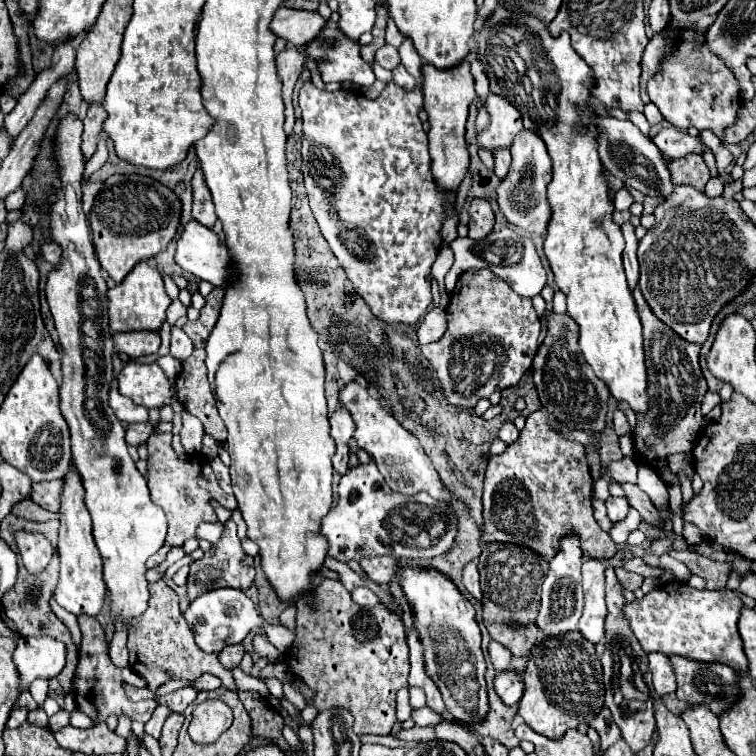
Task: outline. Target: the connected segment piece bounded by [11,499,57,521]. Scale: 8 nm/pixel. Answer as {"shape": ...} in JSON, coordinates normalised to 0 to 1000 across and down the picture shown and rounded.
{"shape":[[[30,660],[22,668],[17,668],[15,673],[22,684],[30,684],[36,689],[65,689],[65,687],[75,687],[75,679],[65,679],[60,673],[52,673],[41,660]]]}

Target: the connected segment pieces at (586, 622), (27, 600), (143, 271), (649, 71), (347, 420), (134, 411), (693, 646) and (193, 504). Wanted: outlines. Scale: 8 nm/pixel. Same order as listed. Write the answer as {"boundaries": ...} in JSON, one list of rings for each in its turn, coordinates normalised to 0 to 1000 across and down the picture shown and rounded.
{"boundaries":[[[[776,739],[771,745],[771,784],[774,800],[771,813],[763,824],[763,835],[771,845],[782,848],[784,853],[792,851],[800,840],[800,747],[790,739]]],[[[75,734],[70,737],[70,745],[49,763],[38,761],[33,755],[33,750],[25,750],[25,758],[22,758],[22,769],[17,774],[15,782],[9,782],[4,787],[4,808],[12,819],[20,821],[25,837],[30,843],[38,843],[38,840],[52,840],[52,837],[62,837],[62,840],[70,840],[73,845],[81,845],[86,853],[89,853],[89,864],[102,864],[102,856],[94,845],[94,837],[89,832],[86,824],[81,824],[65,806],[65,790],[70,787],[70,779],[75,774],[75,763],[78,763],[78,742],[75,742]]],[[[194,345],[181,348],[176,358],[155,374],[149,382],[142,385],[144,396],[144,433],[147,438],[210,438],[218,425],[218,411],[226,403],[224,390],[216,380],[216,366],[205,353],[197,353]]],[[[866,46],[853,70],[851,70],[851,99],[847,106],[847,127],[853,138],[858,136],[858,126],[853,126],[853,104],[861,104],[861,99],[866,99],[872,94],[872,86],[874,86],[874,75],[880,73],[880,57],[874,57],[874,46]]],[[[448,536],[443,541],[443,546],[435,552],[435,560],[438,560],[438,575],[446,586],[446,599],[440,602],[440,620],[448,623],[451,628],[456,628],[459,607],[462,607],[462,583],[467,578],[470,560],[454,536]]],[[[152,509],[144,517],[144,538],[149,541],[149,546],[155,549],[157,557],[181,560],[181,557],[194,557],[197,554],[194,541],[192,538],[184,538],[184,536],[176,536],[173,528],[165,528]]],[[[885,769],[851,792],[827,800],[837,837],[853,864],[872,861],[880,866],[901,866],[927,877],[956,877],[972,888],[988,888],[983,848],[975,835],[983,798],[967,779],[917,779],[901,769]]],[[[202,573],[200,581],[194,583],[194,597],[197,597],[197,604],[194,604],[194,644],[200,649],[200,663],[205,668],[213,668],[221,687],[224,687],[224,705],[218,710],[216,724],[205,734],[200,734],[197,742],[194,742],[194,750],[205,750],[218,739],[224,724],[242,721],[245,713],[258,710],[258,697],[266,689],[287,689],[287,681],[284,681],[282,671],[276,668],[276,660],[287,660],[300,673],[311,673],[313,663],[311,663],[308,655],[300,655],[300,660],[298,660],[298,649],[287,642],[287,634],[282,628],[276,634],[269,631],[269,623],[274,623],[274,618],[276,618],[271,604],[255,602],[245,612],[239,612],[234,607],[234,602],[226,591],[226,573]]]]}

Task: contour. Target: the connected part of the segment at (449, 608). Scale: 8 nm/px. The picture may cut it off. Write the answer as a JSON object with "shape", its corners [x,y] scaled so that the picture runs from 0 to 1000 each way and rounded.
{"shape":[[[530,750],[528,774],[546,808],[546,824],[554,837],[562,861],[565,893],[581,909],[591,940],[602,954],[628,956],[636,954],[644,940],[644,909],[642,909],[642,872],[636,861],[636,835],[628,819],[628,806],[594,766],[594,761],[565,750]]]}

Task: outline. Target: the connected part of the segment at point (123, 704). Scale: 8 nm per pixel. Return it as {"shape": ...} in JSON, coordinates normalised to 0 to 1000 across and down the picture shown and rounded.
{"shape":[[[104,813],[102,821],[104,821],[104,829],[107,829],[107,856],[104,856],[104,877],[102,877],[99,896],[97,896],[99,930],[102,930],[102,938],[110,940],[123,954],[123,959],[136,956],[146,946],[165,946],[165,948],[179,951],[179,954],[194,954],[208,933],[221,933],[226,940],[242,943],[245,935],[261,922],[258,911],[242,909],[242,911],[234,911],[234,914],[229,914],[229,917],[224,917],[218,922],[192,925],[192,927],[184,927],[184,930],[171,927],[165,918],[165,911],[163,911],[163,903],[167,902],[167,905],[190,910],[196,906],[194,901],[177,888],[173,888],[172,882],[160,885],[147,877],[147,872],[142,866],[139,837],[136,837],[136,832],[134,832],[134,827],[128,824],[126,816]]]}

